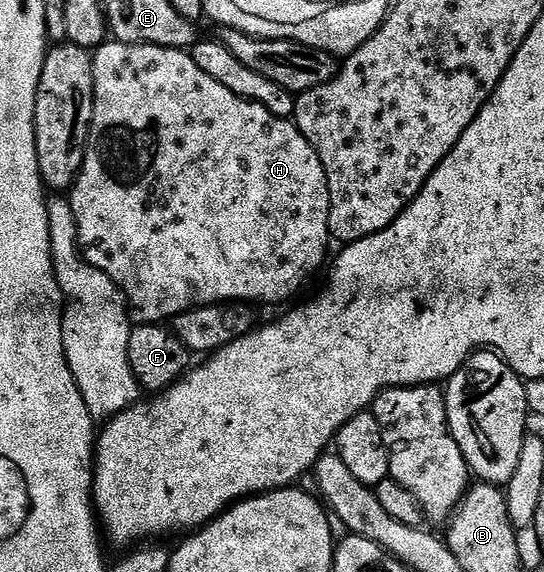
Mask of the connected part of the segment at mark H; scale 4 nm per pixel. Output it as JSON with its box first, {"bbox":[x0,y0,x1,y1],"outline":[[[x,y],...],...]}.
{"bbox":[68,41,332,324],"outline":[[[107,41],[93,52],[93,57],[94,116],[92,117],[92,125],[90,126],[90,137],[86,140],[84,165],[80,169],[77,181],[75,181],[73,187],[68,192],[68,198],[72,205],[72,213],[76,217],[78,245],[81,254],[87,263],[91,263],[96,269],[100,269],[108,277],[112,277],[112,281],[121,289],[122,294],[126,296],[129,310],[132,312],[133,322],[135,324],[161,324],[163,321],[173,320],[174,316],[180,313],[184,313],[195,307],[209,307],[212,303],[232,303],[237,301],[247,305],[259,305],[258,303],[282,303],[285,299],[292,298],[305,285],[306,278],[313,271],[321,269],[322,262],[326,259],[326,250],[329,249],[330,243],[332,244],[332,236],[330,233],[330,194],[328,193],[326,170],[316,153],[316,149],[302,136],[297,125],[290,119],[281,119],[272,113],[268,113],[268,109],[264,109],[264,105],[254,103],[251,99],[240,97],[236,93],[232,93],[232,89],[224,89],[224,85],[220,85],[220,81],[212,81],[212,77],[208,77],[208,73],[204,73],[204,69],[200,69],[200,65],[196,65],[196,61],[190,56],[189,50],[176,47],[157,47],[156,45],[148,45],[147,43]]]}

